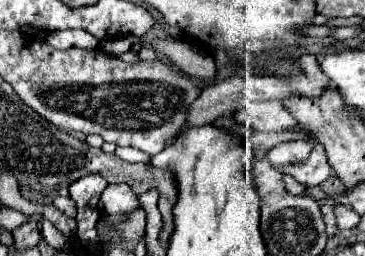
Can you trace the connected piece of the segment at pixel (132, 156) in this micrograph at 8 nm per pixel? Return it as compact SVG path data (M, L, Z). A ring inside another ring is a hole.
M119 146L115 152L117 152L117 156L119 156L119 158L123 158L125 162L145 162L145 164L151 164L151 162L149 162L149 158L151 158L151 156L145 156L141 150Z

